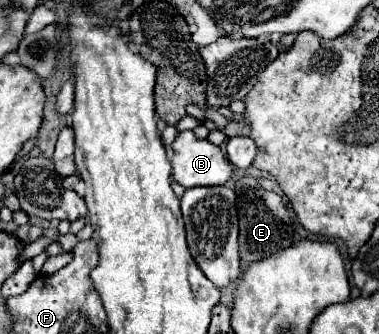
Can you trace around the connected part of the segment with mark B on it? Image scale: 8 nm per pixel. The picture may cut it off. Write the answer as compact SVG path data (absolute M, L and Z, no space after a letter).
M182 131L172 143L172 177L182 187L226 185L234 167L220 147L198 139L192 131Z

